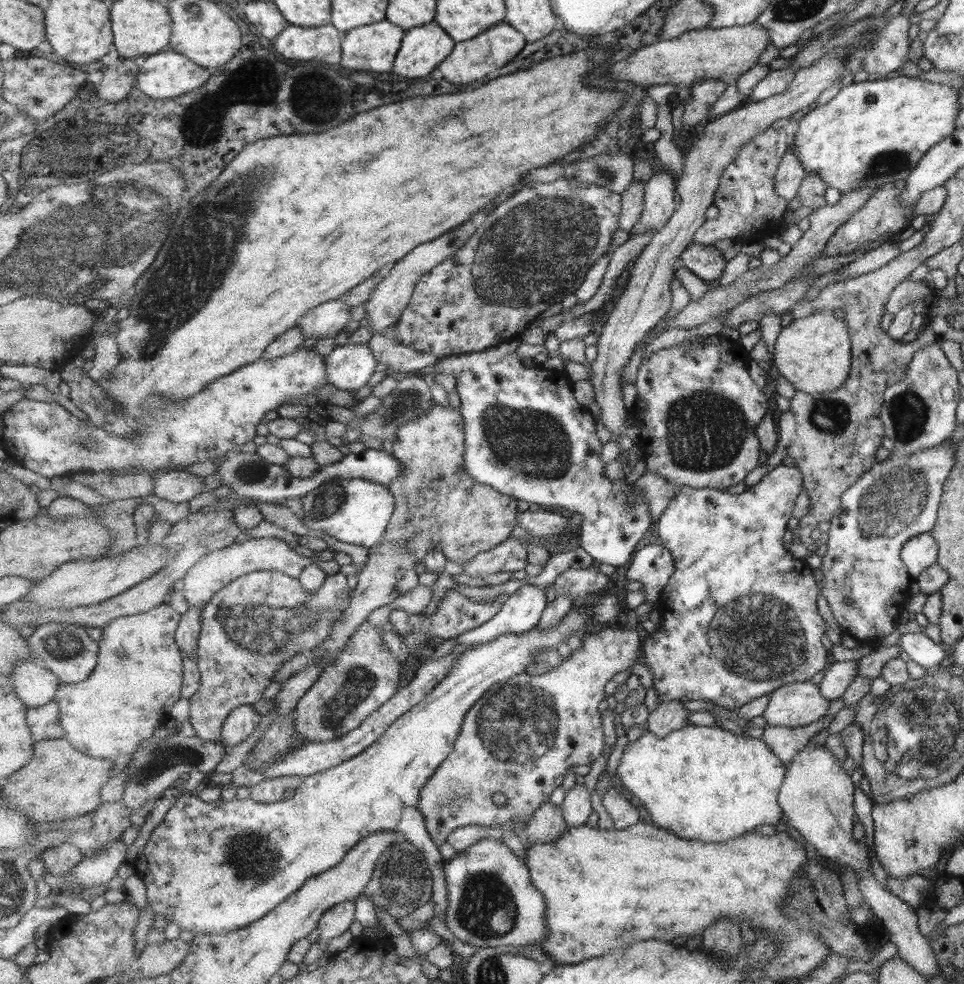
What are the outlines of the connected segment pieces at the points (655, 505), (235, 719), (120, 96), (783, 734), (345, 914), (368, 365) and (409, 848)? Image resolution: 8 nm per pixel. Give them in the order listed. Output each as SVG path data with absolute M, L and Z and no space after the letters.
M647 472L635 483L638 491L643 491L647 497L647 504L652 508L652 516L659 521L661 516L668 510L672 500L680 489L674 487L666 478Z
M252 705L240 706L224 725L224 742L228 742L231 747L242 744L256 732L262 717Z
M120 56L114 65L106 65L102 69L104 78L95 88L92 88L100 98L108 102L122 102L136 90L139 84L141 65L145 57L128 58Z
M835 715L824 716L808 726L796 728L766 725L761 739L786 766L792 762L792 758L796 758L796 754L808 744L813 736L823 728L828 728L834 718Z
M347 901L337 905L320 919L318 929L322 941L329 942L350 931L354 920L357 920L357 902Z
M368 342L340 345L326 358L330 384L346 390L366 386L380 366L380 359Z
M405 839L396 841L392 846L388 846L388 850L378 858L374 878L364 895L374 899L377 907L387 909L396 919L406 918L433 900L435 878L426 860L419 846Z

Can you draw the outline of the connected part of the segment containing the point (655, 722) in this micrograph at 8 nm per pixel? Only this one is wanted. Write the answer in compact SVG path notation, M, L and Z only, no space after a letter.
M686 700L662 702L647 721L649 730L656 733L658 737L666 738L675 730L690 725L692 710L686 706L686 702Z

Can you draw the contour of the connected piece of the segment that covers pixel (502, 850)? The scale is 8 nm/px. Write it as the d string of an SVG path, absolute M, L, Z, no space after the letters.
M484 838L448 860L449 907L445 922L460 941L471 946L542 945L551 936L548 898L534 884L531 867L498 838Z

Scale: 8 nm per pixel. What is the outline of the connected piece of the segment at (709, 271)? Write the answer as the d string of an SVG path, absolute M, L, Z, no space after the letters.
M692 242L682 254L686 267L705 281L718 280L724 274L726 259L717 247L696 244Z

